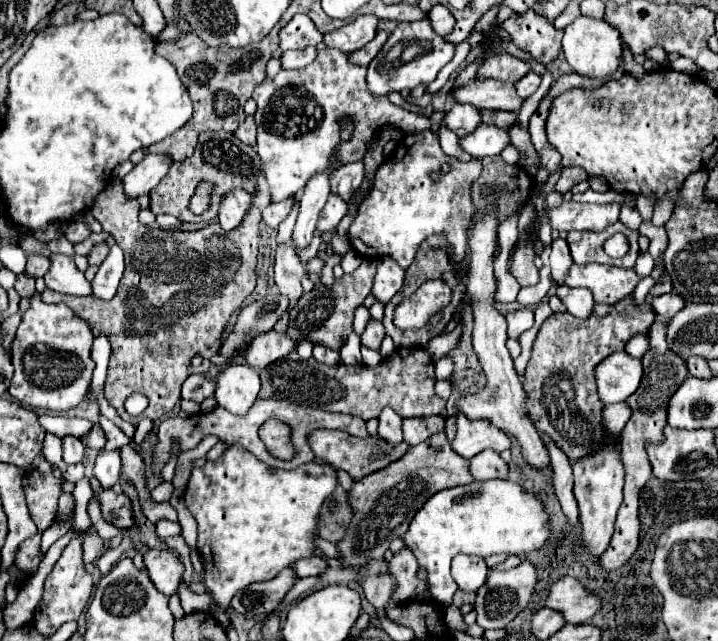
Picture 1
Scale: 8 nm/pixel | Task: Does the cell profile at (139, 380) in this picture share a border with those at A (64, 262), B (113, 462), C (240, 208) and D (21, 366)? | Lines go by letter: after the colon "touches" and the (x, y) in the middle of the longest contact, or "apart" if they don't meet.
A: touches (76, 295)
B: apart
C: touches (236, 227)
D: touches (71, 309)

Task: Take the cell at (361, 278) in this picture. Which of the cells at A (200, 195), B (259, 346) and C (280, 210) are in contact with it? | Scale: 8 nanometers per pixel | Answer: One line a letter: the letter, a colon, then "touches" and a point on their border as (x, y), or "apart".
A: apart
B: touches (291, 338)
C: apart

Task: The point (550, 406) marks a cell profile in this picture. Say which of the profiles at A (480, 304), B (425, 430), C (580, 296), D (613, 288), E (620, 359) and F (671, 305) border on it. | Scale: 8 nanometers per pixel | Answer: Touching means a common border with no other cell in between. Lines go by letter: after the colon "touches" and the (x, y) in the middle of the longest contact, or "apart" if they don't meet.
A: touches (526, 408)
B: apart
C: touches (582, 318)
D: touches (613, 303)
E: touches (594, 374)
F: touches (653, 310)

